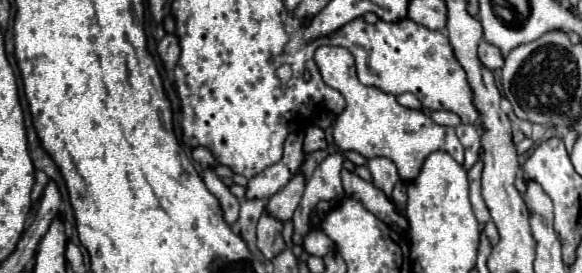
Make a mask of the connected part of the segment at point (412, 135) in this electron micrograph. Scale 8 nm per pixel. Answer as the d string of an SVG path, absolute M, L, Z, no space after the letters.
M320 46L314 54L314 59L324 82L330 88L340 90L340 94L346 100L346 108L336 118L334 124L334 142L340 146L340 150L354 150L360 152L364 158L374 158L374 156L390 158L396 164L400 178L404 182L412 182L420 174L424 158L436 150L452 154L454 160L462 164L464 148L458 136L454 134L454 128L438 126L436 122L432 122L430 116L422 114L420 110L410 110L400 106L396 102L396 96L384 94L374 86L360 84L356 76L354 58L346 48Z

